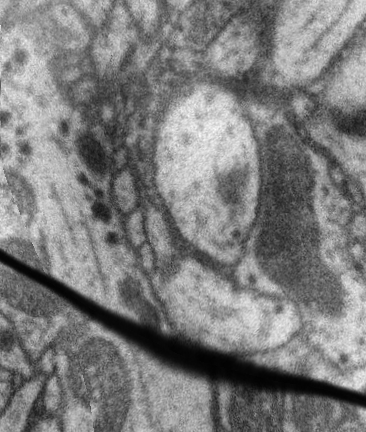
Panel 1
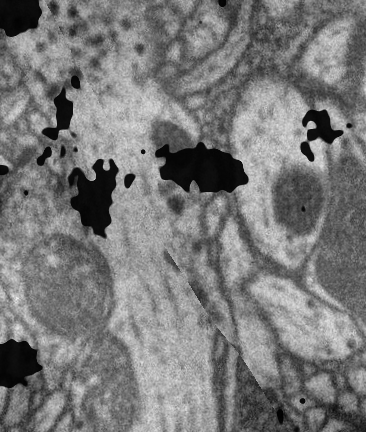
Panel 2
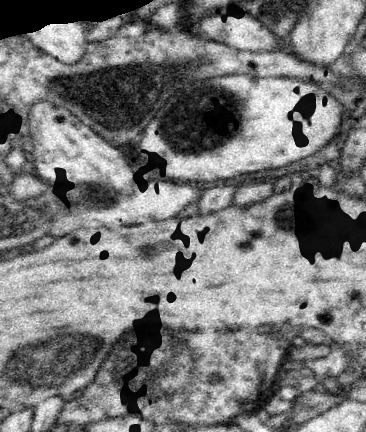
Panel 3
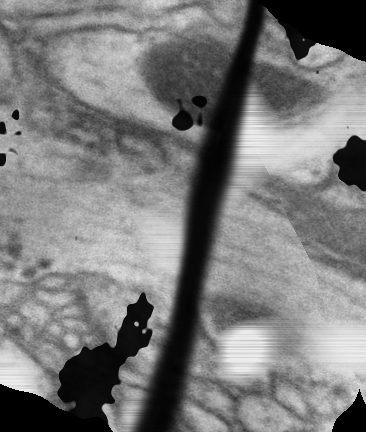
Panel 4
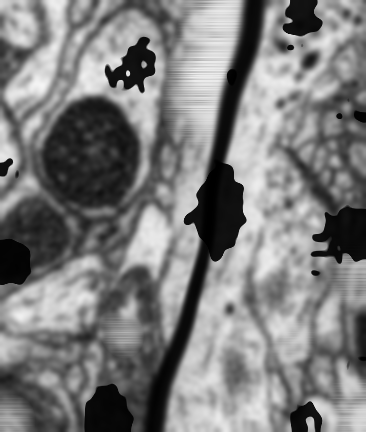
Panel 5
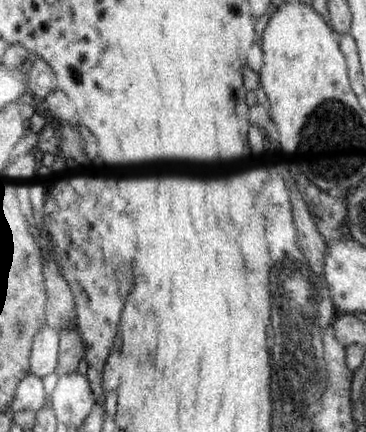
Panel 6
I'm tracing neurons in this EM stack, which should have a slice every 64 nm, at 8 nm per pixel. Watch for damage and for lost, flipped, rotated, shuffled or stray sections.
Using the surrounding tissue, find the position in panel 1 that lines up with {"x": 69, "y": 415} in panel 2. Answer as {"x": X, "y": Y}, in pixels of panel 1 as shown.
{"x": 55, "y": 388}

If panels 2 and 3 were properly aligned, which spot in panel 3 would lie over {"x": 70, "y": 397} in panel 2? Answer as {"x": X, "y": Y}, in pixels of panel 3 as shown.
{"x": 51, "y": 401}

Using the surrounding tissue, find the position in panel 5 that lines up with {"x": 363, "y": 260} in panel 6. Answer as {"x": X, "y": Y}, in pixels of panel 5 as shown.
{"x": 54, "y": 280}

